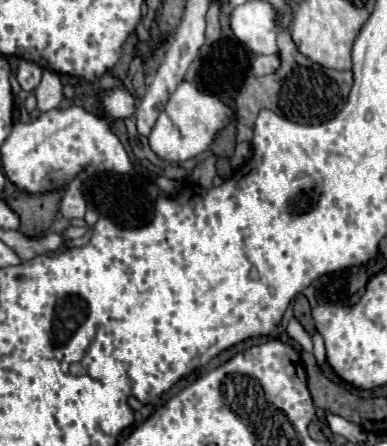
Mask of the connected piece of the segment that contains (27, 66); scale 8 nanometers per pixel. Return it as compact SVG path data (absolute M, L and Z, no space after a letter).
M20 60L16 78L18 78L18 82L20 82L22 90L30 92L30 90L34 90L34 88L40 84L40 80L42 80L42 68L40 68L38 64L34 64L34 62Z

